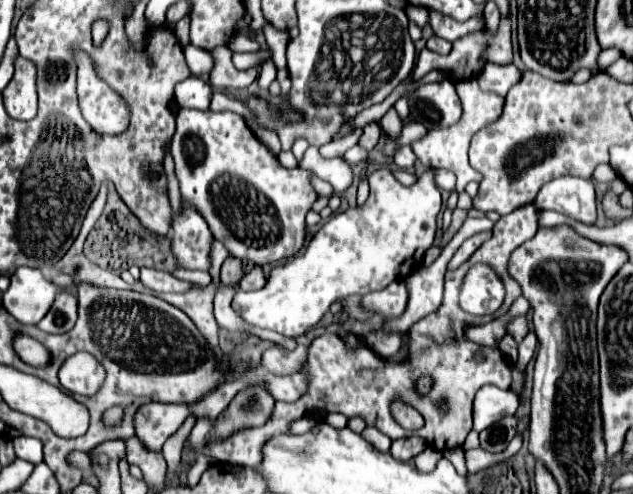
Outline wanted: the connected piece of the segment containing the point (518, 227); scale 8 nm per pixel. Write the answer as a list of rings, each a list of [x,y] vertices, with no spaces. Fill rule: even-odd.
[[[525,205],[523,209],[515,209],[513,213],[503,215],[493,225],[493,237],[489,241],[485,241],[475,251],[475,255],[469,261],[465,261],[457,271],[447,271],[443,305],[439,307],[437,313],[421,319],[419,323],[415,323],[409,329],[409,337],[411,337],[409,359],[403,359],[401,363],[389,363],[365,345],[361,345],[359,349],[347,351],[343,341],[335,333],[325,333],[325,335],[317,337],[309,347],[309,359],[307,359],[307,365],[305,365],[305,371],[311,377],[307,393],[295,403],[277,401],[271,421],[267,425],[259,427],[259,429],[235,433],[235,437],[229,437],[227,441],[221,441],[221,443],[211,441],[211,449],[209,449],[211,455],[217,457],[223,463],[257,467],[259,461],[261,461],[261,447],[263,447],[263,441],[267,441],[267,437],[273,437],[275,433],[287,433],[289,421],[299,419],[305,413],[311,415],[317,409],[327,411],[327,413],[337,411],[337,413],[343,413],[345,417],[361,415],[367,421],[367,425],[377,427],[379,431],[383,431],[391,439],[399,439],[399,437],[405,437],[405,435],[419,435],[419,437],[427,439],[427,443],[433,443],[433,437],[435,437],[435,449],[439,449],[439,451],[443,451],[447,447],[461,447],[467,433],[471,431],[471,411],[473,411],[475,393],[487,383],[493,383],[497,387],[509,387],[511,385],[509,363],[505,361],[501,351],[497,347],[479,347],[475,343],[467,343],[463,339],[465,325],[471,325],[471,323],[485,325],[485,323],[489,323],[489,321],[493,321],[493,319],[497,319],[497,317],[501,317],[503,313],[509,311],[511,303],[521,295],[517,281],[513,281],[507,273],[509,255],[521,243],[531,239],[537,233],[537,229],[539,229],[537,227],[537,209],[533,205]],[[475,263],[485,263],[491,269],[495,269],[495,273],[501,277],[501,281],[505,285],[505,303],[495,313],[483,315],[483,317],[465,313],[459,307],[461,283],[463,283],[467,271]],[[419,375],[431,375],[435,379],[433,391],[425,397],[415,393],[415,381],[419,379]],[[397,399],[401,399],[403,403],[407,403],[409,407],[417,409],[423,415],[425,425],[421,429],[407,431],[393,419],[391,403],[397,401]],[[439,399],[449,401],[449,405],[451,405],[449,413],[441,413],[437,409]]]

